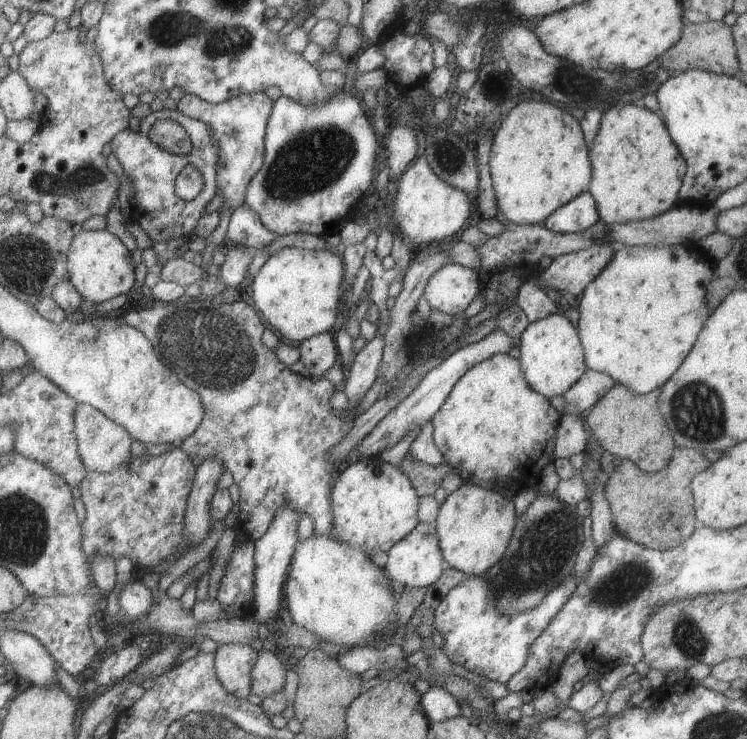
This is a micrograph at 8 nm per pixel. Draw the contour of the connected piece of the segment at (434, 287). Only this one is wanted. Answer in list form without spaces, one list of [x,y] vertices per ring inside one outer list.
[[[448,263],[428,279],[422,296],[431,309],[459,316],[479,292],[480,280],[475,269]]]

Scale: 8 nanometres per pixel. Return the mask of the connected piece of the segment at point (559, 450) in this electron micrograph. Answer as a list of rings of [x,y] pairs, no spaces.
[[[561,414],[555,428],[554,458],[567,458],[587,450],[589,436],[583,419],[577,415]]]

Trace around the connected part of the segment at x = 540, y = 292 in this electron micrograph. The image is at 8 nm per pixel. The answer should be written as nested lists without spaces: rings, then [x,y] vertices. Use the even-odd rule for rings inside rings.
[[[535,276],[527,278],[516,295],[516,305],[525,313],[528,323],[557,313],[557,306],[547,298],[545,290],[539,288]]]

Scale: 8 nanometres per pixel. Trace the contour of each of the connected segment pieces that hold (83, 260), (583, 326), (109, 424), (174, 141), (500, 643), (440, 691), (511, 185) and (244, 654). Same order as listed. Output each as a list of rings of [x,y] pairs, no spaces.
[[[81,229],[71,241],[66,255],[67,279],[81,295],[84,303],[105,302],[109,298],[128,294],[136,289],[133,283],[131,253],[117,238],[104,229],[91,231]]]
[[[689,244],[619,247],[605,269],[585,286],[579,300],[576,330],[586,369],[607,374],[637,395],[664,384],[689,353],[711,312],[704,299],[712,271],[702,256],[695,245]]]
[[[77,402],[75,404],[75,410],[73,410],[73,426],[77,452],[86,471],[109,474],[117,466],[130,459],[131,454],[129,448],[131,443],[133,443],[133,438],[127,434],[125,428],[121,428],[121,426],[109,420],[105,414],[101,414],[99,410],[95,410],[89,404],[83,404],[83,402]]]
[[[173,120],[153,122],[150,125],[149,138],[155,146],[173,149],[175,155],[187,155],[191,150],[188,134]]]
[[[483,574],[469,575],[449,590],[434,608],[432,627],[443,638],[441,650],[453,664],[459,664],[465,670],[490,681],[506,684],[512,674],[525,666],[529,658],[529,646],[569,600],[577,583],[576,578],[569,574],[557,586],[553,586],[537,606],[507,616],[499,614],[497,606],[493,604],[495,592],[491,590],[491,582],[487,582]]]
[[[429,687],[420,695],[420,705],[430,723],[461,715],[461,706],[443,687]]]
[[[517,104],[499,124],[489,152],[498,212],[515,225],[541,224],[556,209],[588,190],[592,176],[588,150],[577,120],[558,104]]]
[[[221,644],[214,652],[214,668],[217,680],[230,695],[247,698],[251,692],[250,672],[257,660],[253,644]]]

